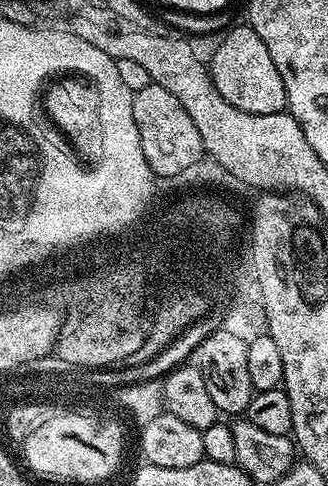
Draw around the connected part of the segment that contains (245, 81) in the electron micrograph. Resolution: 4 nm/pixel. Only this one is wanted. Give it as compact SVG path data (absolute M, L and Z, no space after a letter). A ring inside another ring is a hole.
M250 25L235 27L215 47L209 58L211 81L217 93L229 101L237 109L245 113L277 113L287 106L285 85L281 81L281 73L277 73L277 65L273 65L273 57L269 49L265 49L265 41L257 37Z

